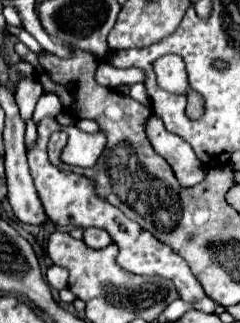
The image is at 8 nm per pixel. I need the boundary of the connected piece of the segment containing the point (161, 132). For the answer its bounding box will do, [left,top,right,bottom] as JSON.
[146,111,208,187]

